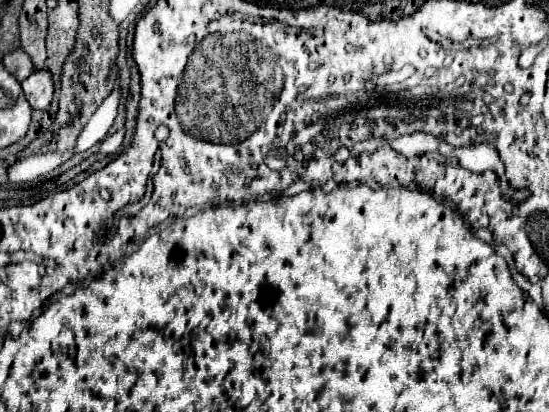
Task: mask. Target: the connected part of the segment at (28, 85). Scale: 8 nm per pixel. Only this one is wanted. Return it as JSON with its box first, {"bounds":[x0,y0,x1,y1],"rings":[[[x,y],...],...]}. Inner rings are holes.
{"bounds":[22,69,54,111],"rings":[[[46,69],[34,71],[28,79],[22,81],[22,89],[32,109],[38,109],[38,111],[50,109],[50,103],[54,99],[54,79],[50,71]]]}

